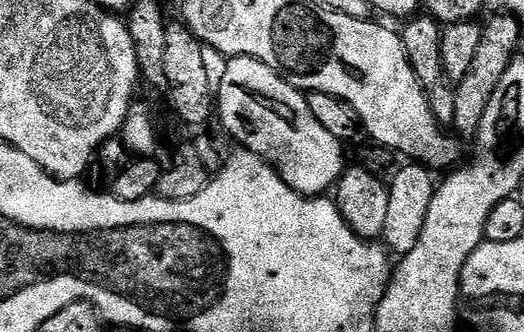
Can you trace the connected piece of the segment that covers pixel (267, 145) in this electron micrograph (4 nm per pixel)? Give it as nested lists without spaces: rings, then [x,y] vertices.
[[[237,55],[229,58],[226,65],[226,77],[222,80],[218,94],[218,123],[220,119],[221,125],[240,142],[239,146],[243,150],[252,151],[265,163],[269,163],[290,189],[305,197],[320,197],[328,193],[328,190],[331,192],[340,182],[341,175],[346,170],[346,147],[334,134],[327,132],[319,124],[310,111],[305,96],[305,92],[290,86],[283,75],[279,75],[262,61]]]

